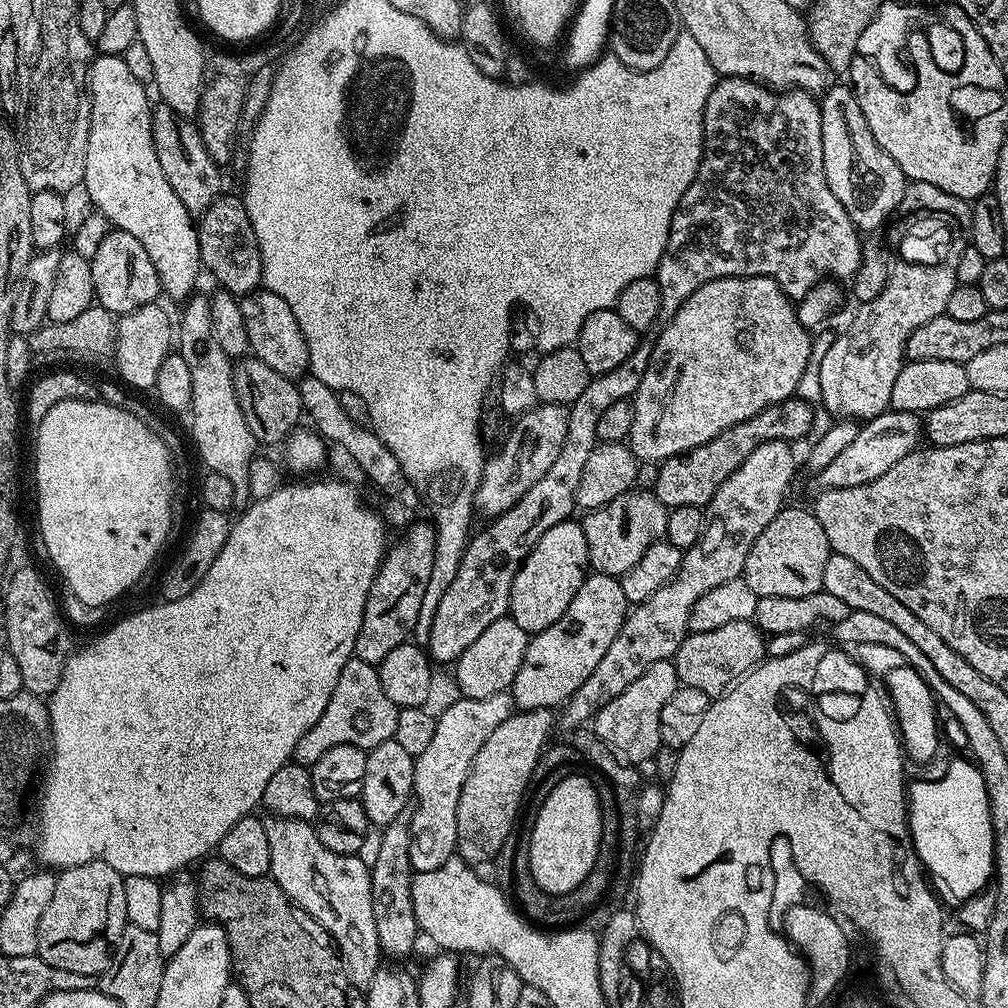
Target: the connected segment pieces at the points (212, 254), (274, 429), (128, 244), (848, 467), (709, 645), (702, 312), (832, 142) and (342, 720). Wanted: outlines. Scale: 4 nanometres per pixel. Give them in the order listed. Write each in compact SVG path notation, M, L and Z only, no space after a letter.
M227 194L221 195L204 211L198 220L198 242L201 265L217 280L223 291L243 298L255 292L262 284L262 258L258 250L258 238L254 238L254 226L246 214L243 203Z
M253 356L241 357L233 365L232 377L234 378L235 394L238 396L243 417L246 418L247 426L250 427L256 440L263 445L264 443L283 443L297 429L299 425L298 420L304 414L298 384L293 380L285 378L284 375L278 374L276 370L271 369L270 366Z
M109 230L106 238L98 246L92 261L94 274L95 303L113 314L133 312L147 304L155 304L161 299L162 289L158 270L150 262L150 254L142 247L142 242L134 234L119 230Z
M887 411L878 414L872 420L863 421L860 424L858 434L842 454L837 454L830 466L826 466L818 474L819 487L845 488L846 486L862 486L866 482L874 482L890 466L895 466L901 458L906 458L921 443L922 420L915 412Z
M752 620L726 622L718 630L694 632L685 636L674 657L680 683L702 690L709 698L724 695L736 681L747 676L766 656L766 636Z
M731 276L706 282L702 286L698 286L698 290L694 290L694 294L690 294L690 298L686 298L686 302L682 302L679 310L666 321L663 327L659 329L660 337L655 337L650 362L646 366L646 374L642 374L642 382L638 386L635 396L631 397L634 406L634 426L630 426L630 434L626 443L632 449L637 461L640 462L663 462L680 456L684 452L689 452L710 442L710 438L722 434L722 430L726 430L738 422L746 422L746 418L754 418L754 414L758 414L770 406L793 399L797 395L802 382L802 374L810 362L812 353L813 337L810 335L809 329L805 328L798 318L796 304L788 299L788 295L778 286L776 280L765 276Z
M833 83L819 97L818 103L826 182L830 190L834 190L834 198L842 202L846 214L850 214L857 229L876 228L892 211L895 213L899 209L906 178L898 162L894 162L894 158L890 158L890 154L878 146L874 134L870 134L870 126L866 126L866 117L862 115L862 106L858 106L858 98L847 83Z
M355 658L348 660L346 666L342 666L342 674L338 678L338 686L334 686L334 694L330 694L330 702L326 702L326 710L322 710L322 718L318 718L318 722L314 722L314 726L310 726L302 734L302 738L298 738L295 763L311 766L314 762L318 762L318 758L322 758L322 754L326 754L326 750L334 750L334 746L349 744L370 750L382 742L393 739L396 735L399 713L400 709L394 702L390 702L386 690L382 690L377 665L367 664Z

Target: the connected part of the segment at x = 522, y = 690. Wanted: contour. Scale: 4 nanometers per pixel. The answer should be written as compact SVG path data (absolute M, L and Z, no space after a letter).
M589 574L582 586L578 586L574 602L566 606L566 614L562 614L554 626L546 626L546 630L529 639L526 658L522 658L522 666L510 689L513 705L520 710L555 709L563 705L575 694L578 686L590 678L590 670L598 666L602 654L610 650L610 642L618 638L618 630L622 630L629 611L628 599L622 594L617 577Z

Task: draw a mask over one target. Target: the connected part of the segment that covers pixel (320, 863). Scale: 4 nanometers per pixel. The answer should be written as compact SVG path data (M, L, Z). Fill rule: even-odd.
M269 815L264 820L266 838L270 841L270 876L278 887L290 897L296 907L306 910L306 914L314 917L332 936L336 951L340 953L340 961L348 975L348 981L355 988L366 990L382 966L382 953L378 942L378 926L374 918L374 902L372 901L372 873L369 865L360 861L359 855L343 856L334 854L334 850L326 850L318 838L315 827L309 821L285 816Z

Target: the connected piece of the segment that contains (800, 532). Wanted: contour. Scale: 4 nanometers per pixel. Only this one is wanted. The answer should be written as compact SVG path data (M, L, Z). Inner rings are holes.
M785 506L780 513L754 538L754 546L750 546L750 554L746 554L746 566L742 579L750 590L754 590L757 598L806 598L806 594L814 594L822 589L822 574L826 571L826 558L830 554L826 530L822 530L822 522L818 522L815 511L804 508Z

